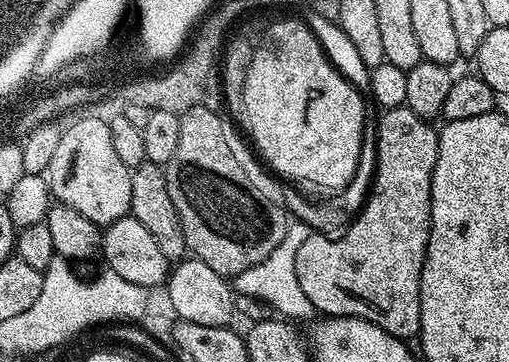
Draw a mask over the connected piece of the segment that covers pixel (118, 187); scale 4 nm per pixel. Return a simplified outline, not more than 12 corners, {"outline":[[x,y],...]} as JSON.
{"outline":[[109,122],[63,130],[45,176],[55,200],[109,225],[130,214],[131,168]]}

